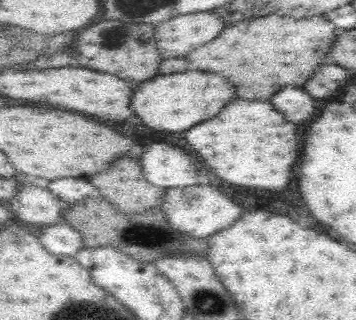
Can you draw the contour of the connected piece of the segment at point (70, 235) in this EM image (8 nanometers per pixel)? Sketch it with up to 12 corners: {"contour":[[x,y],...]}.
{"contour":[[64,220],[35,229],[43,247],[73,255],[86,246]]}

